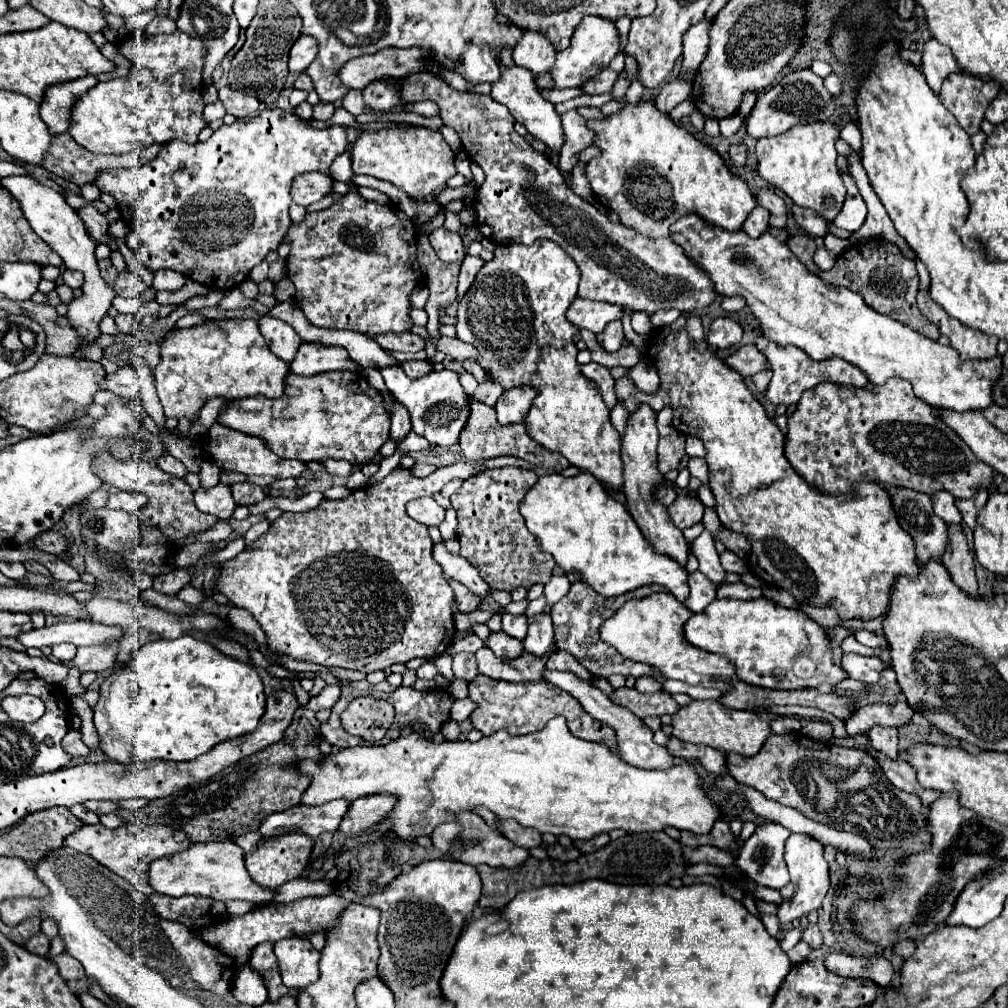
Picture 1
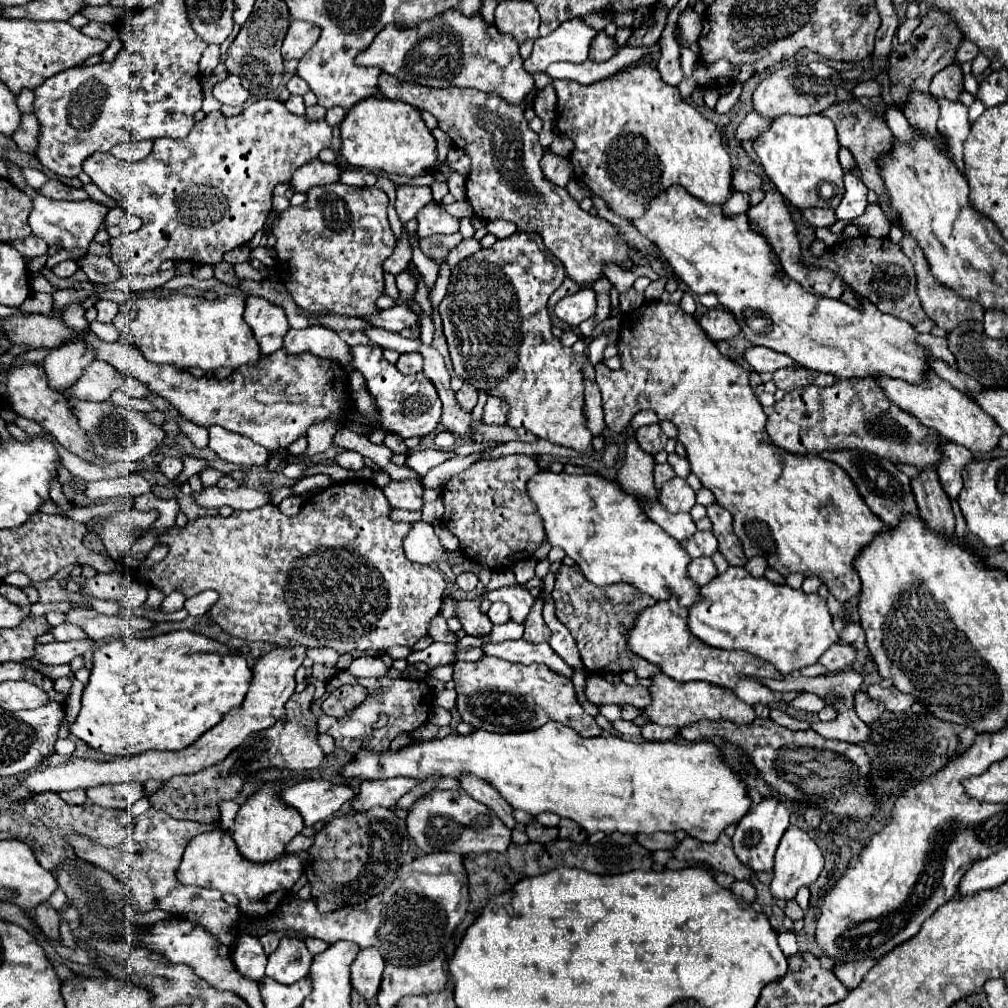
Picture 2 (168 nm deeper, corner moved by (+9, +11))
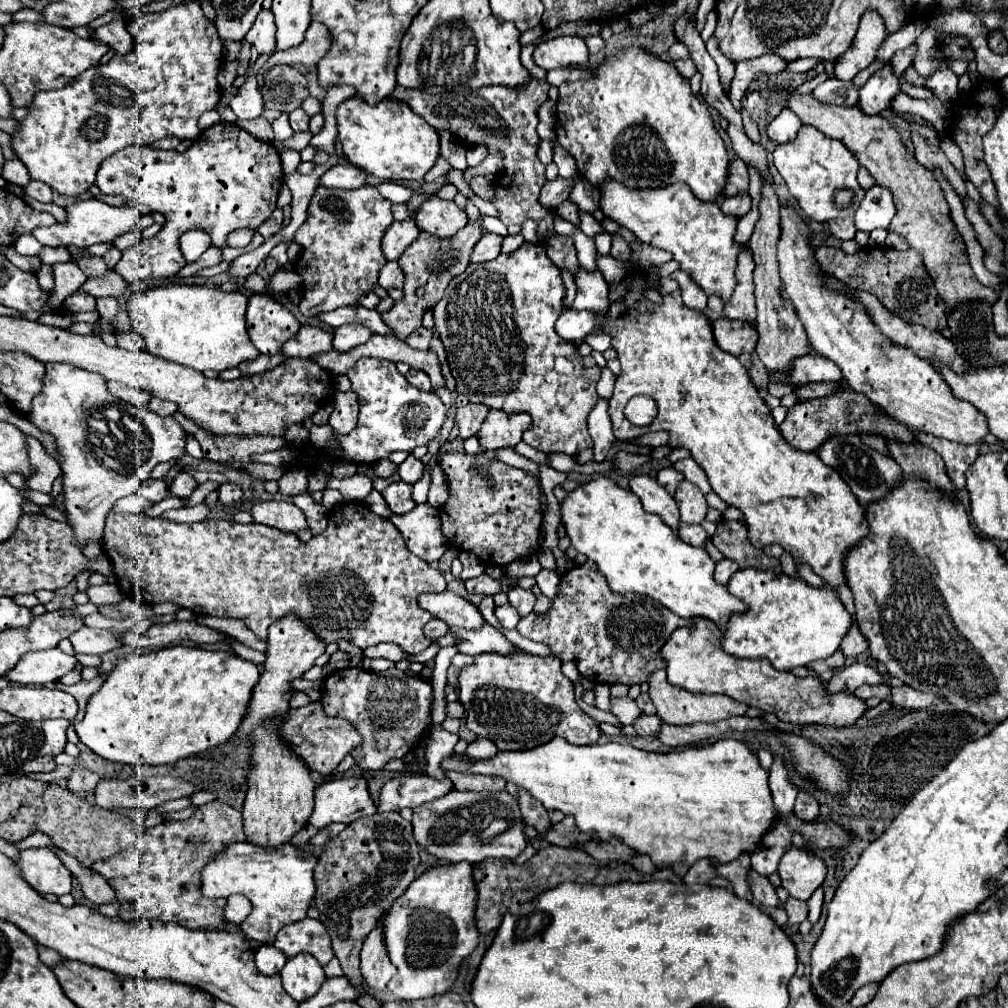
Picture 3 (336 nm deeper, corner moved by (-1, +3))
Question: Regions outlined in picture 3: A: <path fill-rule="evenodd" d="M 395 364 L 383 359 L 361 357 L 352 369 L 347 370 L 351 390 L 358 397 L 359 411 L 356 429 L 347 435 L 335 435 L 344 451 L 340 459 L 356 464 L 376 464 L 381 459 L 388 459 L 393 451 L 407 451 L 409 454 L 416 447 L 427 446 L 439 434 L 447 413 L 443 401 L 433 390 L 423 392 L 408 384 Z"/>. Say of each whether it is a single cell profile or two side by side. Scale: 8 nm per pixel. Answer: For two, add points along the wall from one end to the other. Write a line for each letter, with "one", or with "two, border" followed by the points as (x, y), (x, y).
A: one

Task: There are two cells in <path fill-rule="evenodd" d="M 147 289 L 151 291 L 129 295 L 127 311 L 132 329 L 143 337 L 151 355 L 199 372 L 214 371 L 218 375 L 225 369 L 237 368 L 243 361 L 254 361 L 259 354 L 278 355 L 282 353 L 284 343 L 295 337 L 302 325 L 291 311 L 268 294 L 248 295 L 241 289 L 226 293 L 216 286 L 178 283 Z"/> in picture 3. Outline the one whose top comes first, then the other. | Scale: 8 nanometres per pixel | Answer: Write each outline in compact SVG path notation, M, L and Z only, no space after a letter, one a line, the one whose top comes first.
M178 283L147 289L151 291L129 295L127 311L132 329L143 337L151 355L195 371L214 371L217 375L259 357L260 351L247 331L249 295L241 289L226 293L216 286Z
M250 294L248 299L246 322L251 342L262 355L282 353L284 343L300 329L299 319L268 294Z

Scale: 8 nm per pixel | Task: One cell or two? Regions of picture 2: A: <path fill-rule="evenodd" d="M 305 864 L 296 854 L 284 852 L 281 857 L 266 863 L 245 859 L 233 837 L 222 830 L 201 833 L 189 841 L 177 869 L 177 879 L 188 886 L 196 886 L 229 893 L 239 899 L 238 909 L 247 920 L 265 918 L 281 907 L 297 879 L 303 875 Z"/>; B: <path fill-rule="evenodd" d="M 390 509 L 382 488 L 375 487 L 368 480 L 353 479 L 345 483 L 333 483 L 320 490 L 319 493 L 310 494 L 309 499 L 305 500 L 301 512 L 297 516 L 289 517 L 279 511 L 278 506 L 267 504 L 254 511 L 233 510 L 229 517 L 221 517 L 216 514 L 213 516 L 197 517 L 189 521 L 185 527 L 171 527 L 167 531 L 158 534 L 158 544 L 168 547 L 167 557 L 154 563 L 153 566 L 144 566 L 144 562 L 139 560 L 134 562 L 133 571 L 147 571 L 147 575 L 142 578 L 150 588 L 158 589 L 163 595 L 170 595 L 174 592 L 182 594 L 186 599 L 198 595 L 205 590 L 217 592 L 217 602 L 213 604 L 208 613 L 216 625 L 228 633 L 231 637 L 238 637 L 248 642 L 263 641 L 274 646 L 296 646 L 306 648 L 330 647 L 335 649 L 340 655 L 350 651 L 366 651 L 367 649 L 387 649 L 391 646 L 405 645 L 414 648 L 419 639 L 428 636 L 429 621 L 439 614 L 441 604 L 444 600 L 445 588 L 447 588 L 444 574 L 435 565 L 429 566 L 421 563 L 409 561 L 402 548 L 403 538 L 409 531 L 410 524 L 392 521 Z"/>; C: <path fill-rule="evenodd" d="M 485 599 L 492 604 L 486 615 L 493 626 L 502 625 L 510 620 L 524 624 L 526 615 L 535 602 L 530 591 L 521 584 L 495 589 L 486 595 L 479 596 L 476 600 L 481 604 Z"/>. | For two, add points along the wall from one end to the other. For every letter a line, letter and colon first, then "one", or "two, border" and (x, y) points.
A: one
B: one
C: two, border (491, 603), (496, 601), (503, 602), (508, 608), (510, 619)

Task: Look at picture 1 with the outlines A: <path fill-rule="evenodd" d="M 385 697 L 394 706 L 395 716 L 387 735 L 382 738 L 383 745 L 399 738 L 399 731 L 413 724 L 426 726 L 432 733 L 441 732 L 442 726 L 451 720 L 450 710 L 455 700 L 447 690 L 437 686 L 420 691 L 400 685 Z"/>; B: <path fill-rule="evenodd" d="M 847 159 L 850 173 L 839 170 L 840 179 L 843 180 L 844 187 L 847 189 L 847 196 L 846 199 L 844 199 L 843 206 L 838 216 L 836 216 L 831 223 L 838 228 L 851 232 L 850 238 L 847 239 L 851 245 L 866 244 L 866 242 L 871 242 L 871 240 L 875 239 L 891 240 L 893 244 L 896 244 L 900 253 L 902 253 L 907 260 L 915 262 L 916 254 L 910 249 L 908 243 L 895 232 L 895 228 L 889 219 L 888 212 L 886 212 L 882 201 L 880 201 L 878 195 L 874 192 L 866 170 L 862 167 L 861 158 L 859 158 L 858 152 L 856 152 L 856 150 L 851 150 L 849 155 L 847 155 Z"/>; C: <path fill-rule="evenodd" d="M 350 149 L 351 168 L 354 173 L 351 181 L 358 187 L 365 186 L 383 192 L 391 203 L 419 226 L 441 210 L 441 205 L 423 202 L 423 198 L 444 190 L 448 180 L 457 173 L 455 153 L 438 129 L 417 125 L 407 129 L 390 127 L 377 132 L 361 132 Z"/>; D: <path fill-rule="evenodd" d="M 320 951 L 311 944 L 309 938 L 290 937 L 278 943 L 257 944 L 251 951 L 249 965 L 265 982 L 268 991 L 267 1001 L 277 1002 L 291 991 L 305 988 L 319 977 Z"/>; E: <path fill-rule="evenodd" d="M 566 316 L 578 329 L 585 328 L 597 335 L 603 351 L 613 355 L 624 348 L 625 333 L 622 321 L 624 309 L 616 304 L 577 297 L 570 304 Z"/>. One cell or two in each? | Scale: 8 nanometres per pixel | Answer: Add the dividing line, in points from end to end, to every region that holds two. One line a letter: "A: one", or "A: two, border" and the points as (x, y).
A: one
B: two, border (849, 173), (866, 205), (864, 221), (860, 227), (851, 232)
C: two, border (354, 176), (367, 174), (385, 180), (401, 189), (413, 200), (421, 201)
D: two, border (273, 943), (272, 951), (276, 958), (280, 979), (291, 990)
E: two, border (621, 321), (614, 319), (597, 335)

